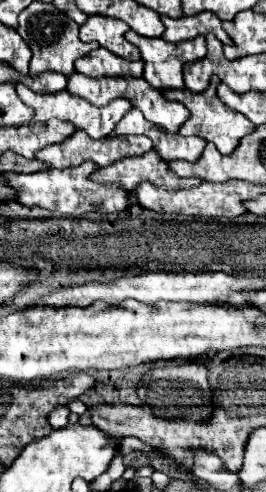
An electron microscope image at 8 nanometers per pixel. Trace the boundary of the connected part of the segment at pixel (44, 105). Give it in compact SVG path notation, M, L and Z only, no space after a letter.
M16 84L16 90L18 90L18 96L24 100L24 104L28 104L30 108L34 108L34 112L36 112L34 120L48 122L50 118L58 118L58 120L74 124L76 128L84 130L88 136L92 136L96 140L108 138L110 132L114 130L114 126L118 124L118 120L124 116L124 112L128 112L132 108L130 100L114 100L112 104L108 104L104 108L96 108L96 106L88 104L84 98L72 96L68 90L62 90L62 92L56 92L56 94L36 94L30 88L26 88L24 84Z

